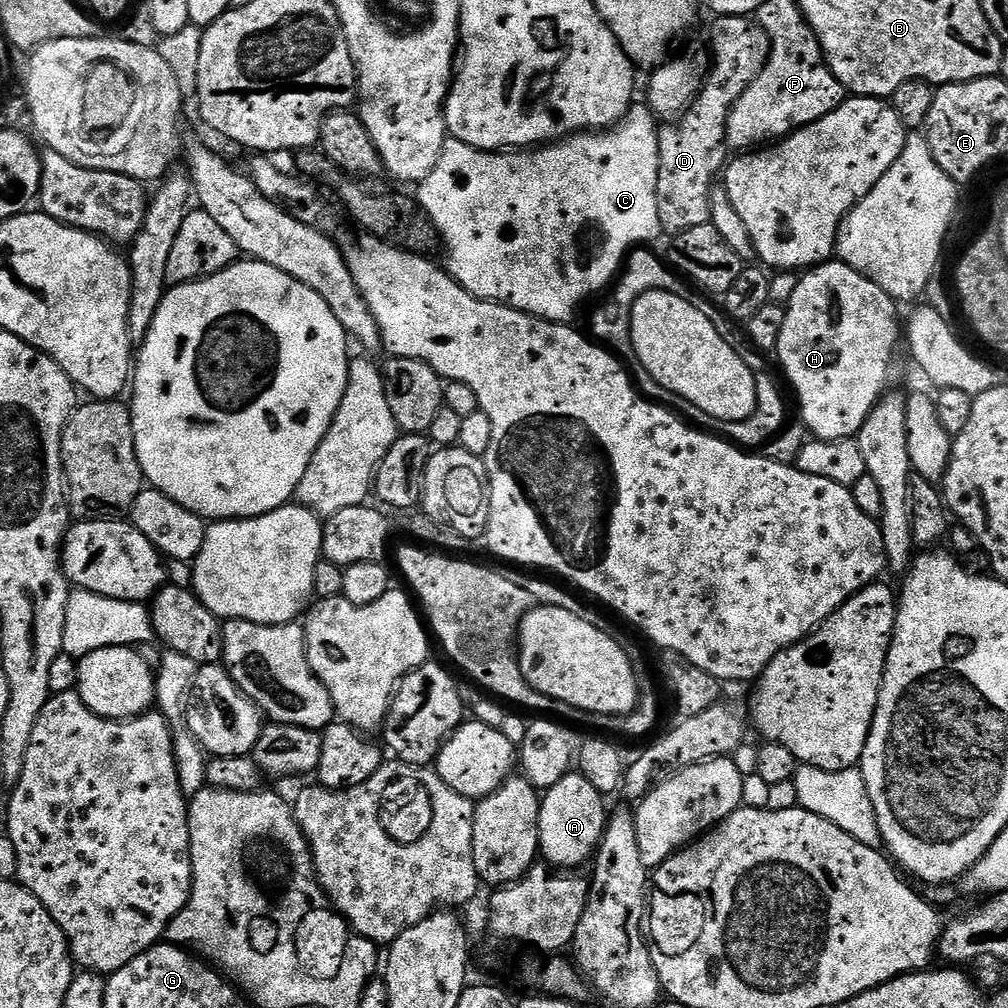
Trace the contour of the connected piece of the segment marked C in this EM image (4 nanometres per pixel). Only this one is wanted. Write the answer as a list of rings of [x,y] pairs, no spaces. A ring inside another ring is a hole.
[[[636,102],[628,109],[620,123],[612,125],[607,130],[578,132],[575,136],[566,136],[563,140],[537,146],[531,150],[483,152],[466,146],[466,142],[449,138],[444,141],[438,166],[434,166],[434,170],[430,170],[427,178],[420,181],[418,199],[426,214],[434,222],[434,226],[440,231],[440,239],[446,252],[448,248],[448,264],[446,263],[448,275],[453,276],[471,296],[479,300],[489,300],[492,304],[505,304],[508,308],[537,316],[539,320],[553,320],[555,324],[571,325],[580,303],[590,299],[595,292],[603,293],[617,279],[628,253],[637,246],[647,245],[649,243],[647,240],[661,235],[658,222],[657,117],[647,103]]]

